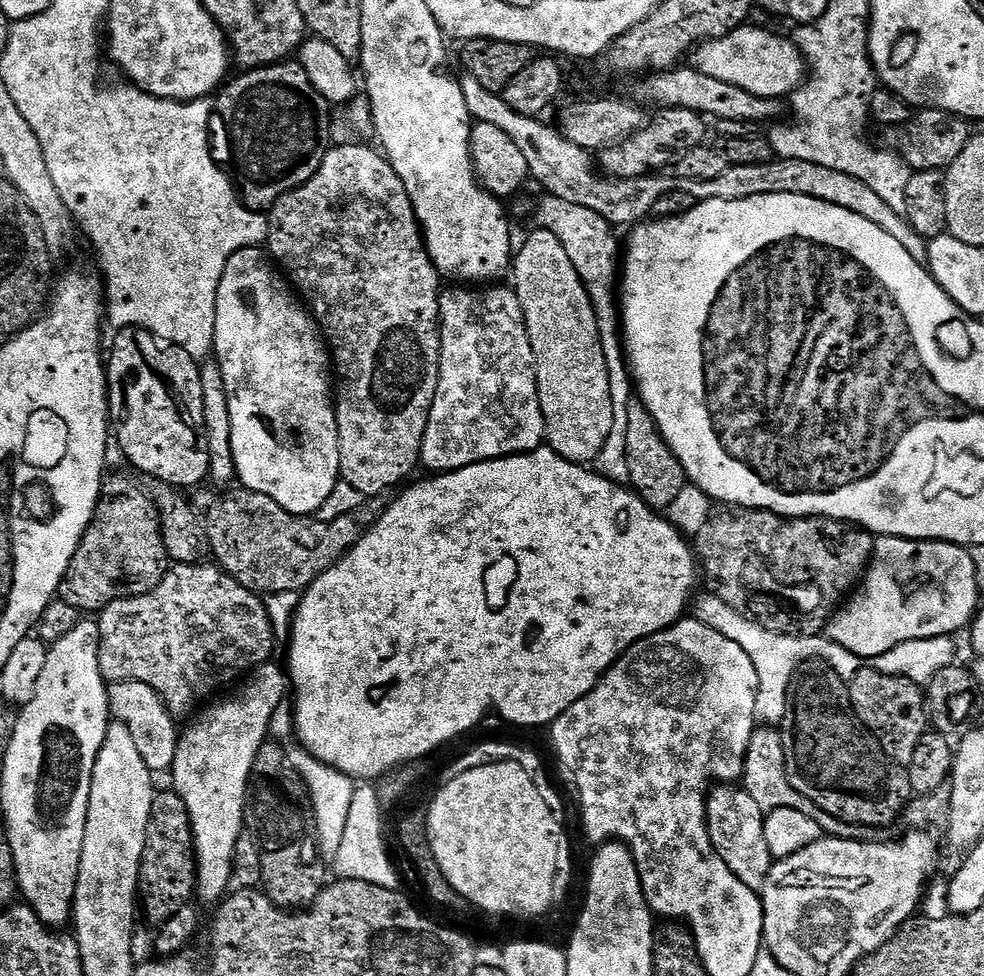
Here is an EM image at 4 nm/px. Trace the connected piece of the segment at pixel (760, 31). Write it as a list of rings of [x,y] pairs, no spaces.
[[[741,26],[717,40],[706,40],[691,53],[691,67],[697,68],[702,74],[710,74],[710,78],[719,78],[721,82],[730,82],[730,86],[742,86],[742,90],[750,90],[750,94],[758,94],[762,98],[787,97],[796,91],[806,79],[806,65],[803,56],[792,43],[791,39],[775,36],[764,28]]]

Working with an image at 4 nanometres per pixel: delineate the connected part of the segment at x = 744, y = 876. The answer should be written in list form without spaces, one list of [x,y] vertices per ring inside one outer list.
[[[717,783],[709,791],[706,818],[710,842],[718,858],[722,858],[726,866],[730,866],[734,878],[738,878],[738,882],[742,882],[742,886],[746,886],[752,894],[763,893],[766,878],[774,863],[770,846],[766,846],[765,815],[766,813],[758,806],[758,802],[750,798],[750,794],[743,786],[737,786],[735,783]]]

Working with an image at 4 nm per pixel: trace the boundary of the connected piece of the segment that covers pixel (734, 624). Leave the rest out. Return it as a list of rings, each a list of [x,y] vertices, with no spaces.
[[[704,594],[697,606],[694,608],[694,618],[710,630],[718,630],[718,634],[726,634],[730,642],[742,646],[750,662],[754,662],[754,670],[758,670],[758,698],[756,699],[756,719],[768,726],[780,726],[790,716],[790,685],[794,677],[801,671],[802,665],[811,656],[819,658],[828,667],[835,670],[843,680],[851,681],[852,677],[860,671],[862,660],[855,656],[850,650],[835,644],[823,635],[819,636],[783,636],[780,632],[771,632],[762,625],[746,619],[741,612],[734,610],[734,606],[726,606],[722,598],[711,594]]]

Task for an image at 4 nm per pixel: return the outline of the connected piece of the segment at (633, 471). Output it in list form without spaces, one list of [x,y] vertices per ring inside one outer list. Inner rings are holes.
[[[632,398],[627,411],[626,466],[630,466],[628,484],[636,495],[643,498],[653,510],[666,510],[686,483],[682,462],[670,450],[656,425],[656,419],[646,410],[643,400]]]

